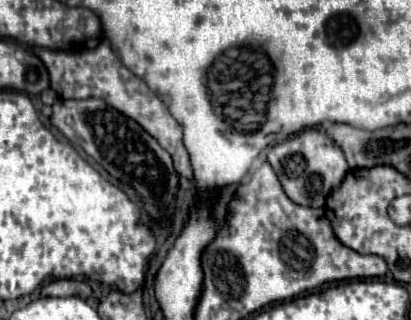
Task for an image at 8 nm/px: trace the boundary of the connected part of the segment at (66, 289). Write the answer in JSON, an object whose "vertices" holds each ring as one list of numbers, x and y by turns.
{"vertices":[[55,279,55,281,49,281,47,285,43,285,41,295,43,297,67,297,67,295,89,297,91,287,87,283,75,281,75,279]]}

